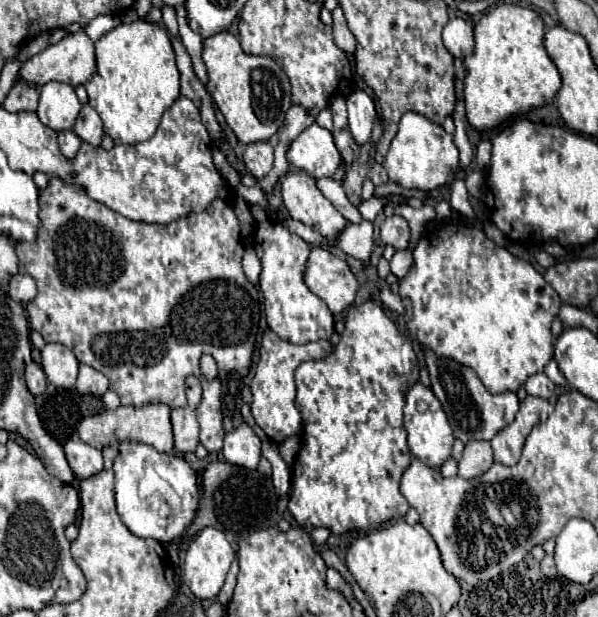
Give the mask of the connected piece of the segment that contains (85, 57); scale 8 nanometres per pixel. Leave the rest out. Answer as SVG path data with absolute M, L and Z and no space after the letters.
M81 30L77 34L69 34L67 38L63 38L59 44L47 46L43 52L31 56L29 60L25 60L19 68L17 80L29 82L35 88L41 88L43 84L57 80L57 82L65 82L69 86L79 86L85 84L91 74L95 72L95 50L93 50L93 40Z

